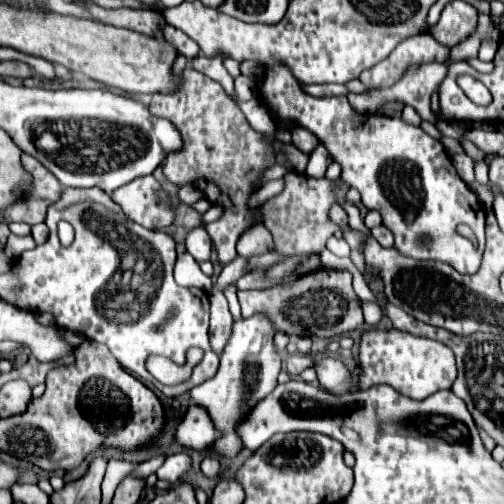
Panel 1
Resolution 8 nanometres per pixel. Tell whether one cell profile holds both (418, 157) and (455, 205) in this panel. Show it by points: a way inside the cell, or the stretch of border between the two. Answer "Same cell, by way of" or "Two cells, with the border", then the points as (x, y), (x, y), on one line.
Same cell, by way of (430, 180)

